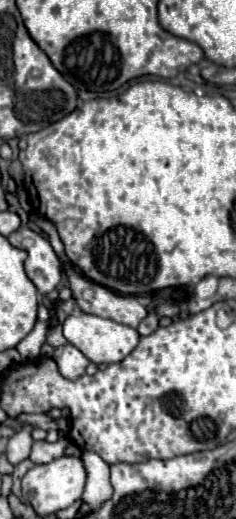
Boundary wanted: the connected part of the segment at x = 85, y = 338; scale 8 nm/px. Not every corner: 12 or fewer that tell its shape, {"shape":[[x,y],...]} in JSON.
{"shape":[[84,312],[62,322],[64,338],[94,364],[136,348],[130,326]]}

